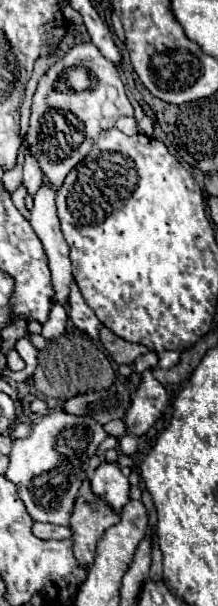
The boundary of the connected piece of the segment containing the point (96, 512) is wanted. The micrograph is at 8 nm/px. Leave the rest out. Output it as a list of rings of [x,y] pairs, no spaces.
[[[88,478],[80,490],[82,492],[70,518],[70,528],[74,532],[74,556],[82,568],[90,568],[96,556],[98,540],[110,526],[118,524],[120,516],[114,514],[98,496],[94,496]]]

